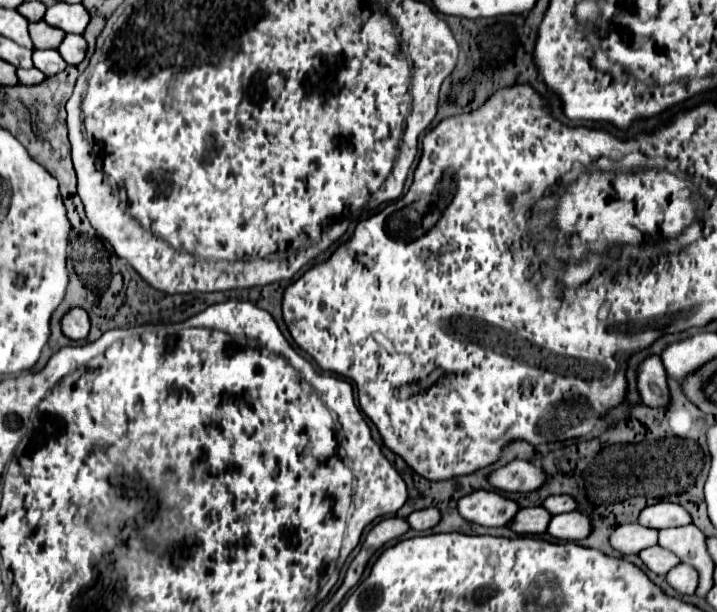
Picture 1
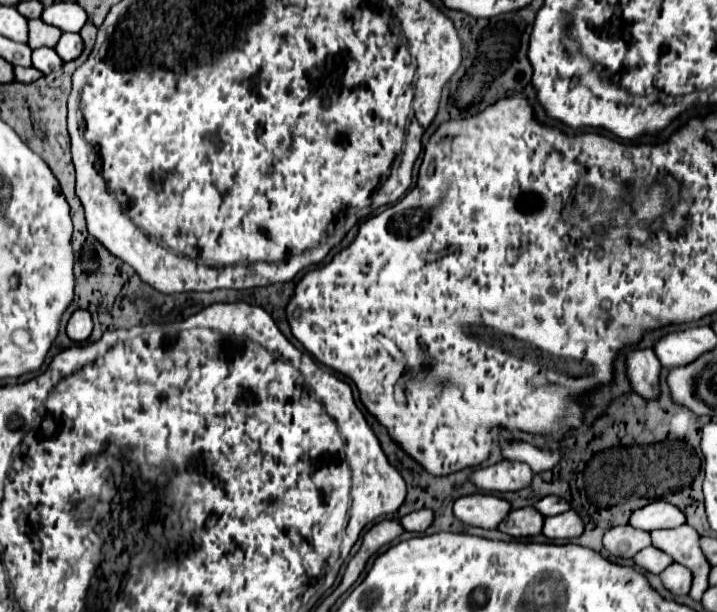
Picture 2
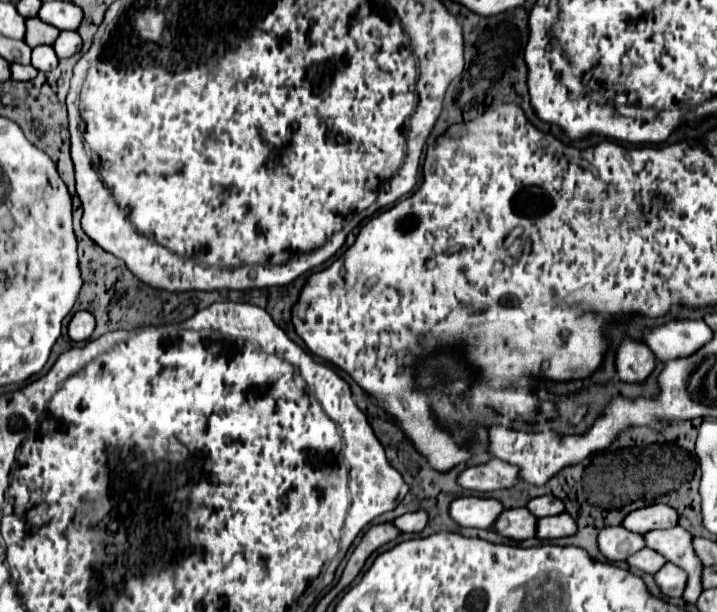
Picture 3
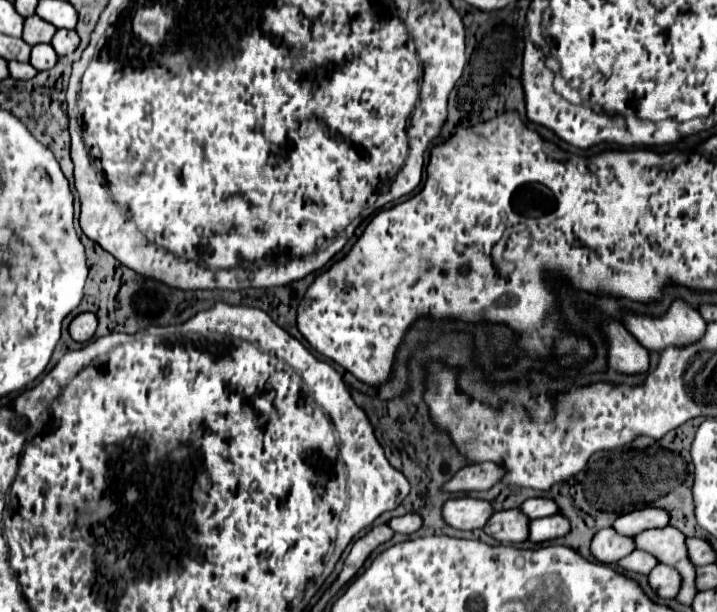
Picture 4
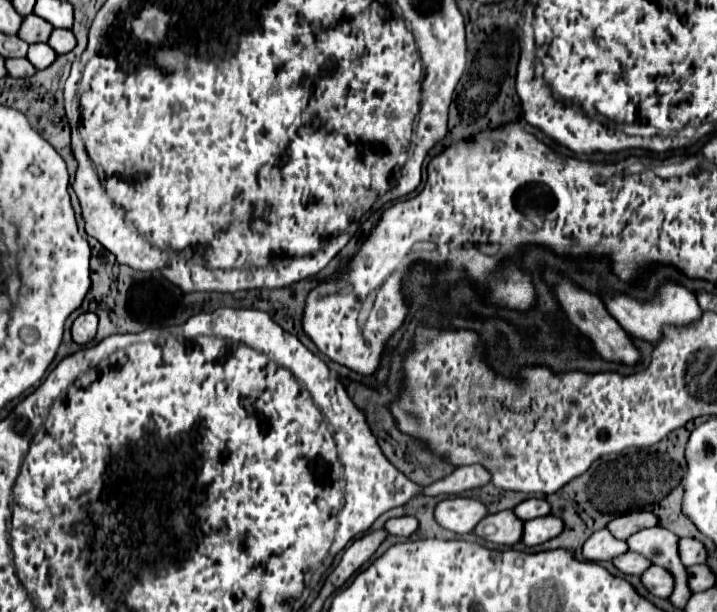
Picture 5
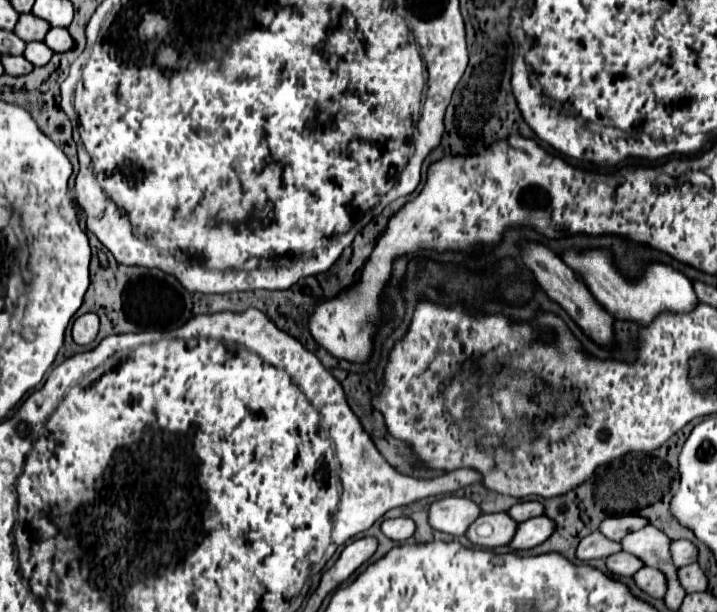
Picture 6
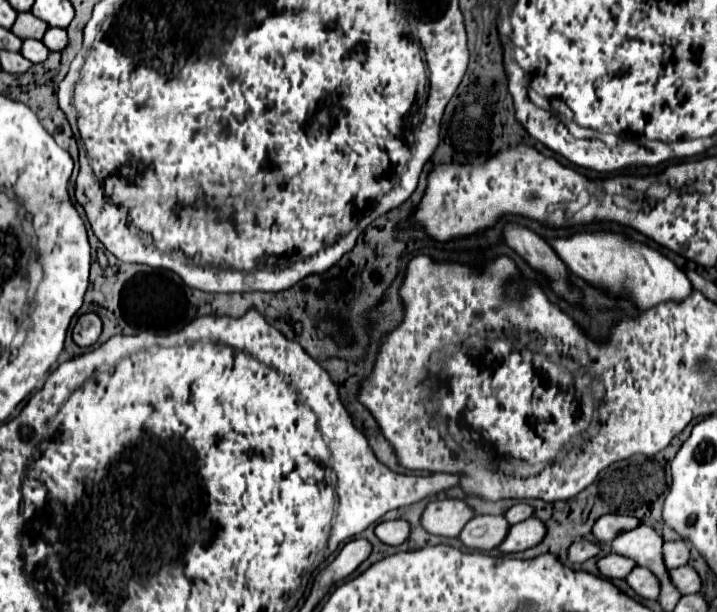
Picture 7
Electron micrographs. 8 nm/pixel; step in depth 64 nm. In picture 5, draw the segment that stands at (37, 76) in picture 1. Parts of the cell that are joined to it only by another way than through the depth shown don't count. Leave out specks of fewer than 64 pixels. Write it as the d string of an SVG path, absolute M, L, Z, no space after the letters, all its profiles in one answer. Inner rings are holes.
M8 58L6 60L6 70L12 78L28 78L36 72L36 68L26 58Z

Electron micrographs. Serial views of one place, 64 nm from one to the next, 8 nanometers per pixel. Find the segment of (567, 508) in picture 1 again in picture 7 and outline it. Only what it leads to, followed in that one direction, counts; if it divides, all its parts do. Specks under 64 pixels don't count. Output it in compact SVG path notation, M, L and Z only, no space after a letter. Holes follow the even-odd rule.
M516 504L516 506L512 506L512 508L504 514L504 518L508 520L508 524L518 524L518 522L530 518L532 512L534 512L534 510L532 510L528 504Z

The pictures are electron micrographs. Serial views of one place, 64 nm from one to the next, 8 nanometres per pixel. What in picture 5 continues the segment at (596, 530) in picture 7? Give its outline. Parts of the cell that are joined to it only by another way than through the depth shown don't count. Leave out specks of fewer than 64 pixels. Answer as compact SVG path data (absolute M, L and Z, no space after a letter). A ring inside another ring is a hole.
M632 512L632 514L624 514L624 516L616 516L614 520L610 520L606 524L606 528L612 532L612 536L616 536L618 540L626 540L628 536L632 536L634 532L642 530L642 528L650 528L656 526L658 520L652 512Z

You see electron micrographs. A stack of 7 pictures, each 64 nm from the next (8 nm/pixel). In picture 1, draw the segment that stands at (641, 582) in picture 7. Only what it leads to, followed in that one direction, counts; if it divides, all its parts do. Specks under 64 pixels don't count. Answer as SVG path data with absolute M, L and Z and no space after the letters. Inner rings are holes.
M678 564L676 568L672 568L672 572L666 574L666 582L680 594L694 594L698 584L698 574L692 566Z

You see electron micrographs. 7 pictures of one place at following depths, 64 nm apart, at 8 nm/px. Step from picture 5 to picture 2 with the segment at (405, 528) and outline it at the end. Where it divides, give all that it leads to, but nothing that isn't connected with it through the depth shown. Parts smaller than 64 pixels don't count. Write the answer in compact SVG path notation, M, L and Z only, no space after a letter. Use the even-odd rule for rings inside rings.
M418 510L402 516L398 522L406 532L424 532L432 524L432 518L434 518L432 510Z

